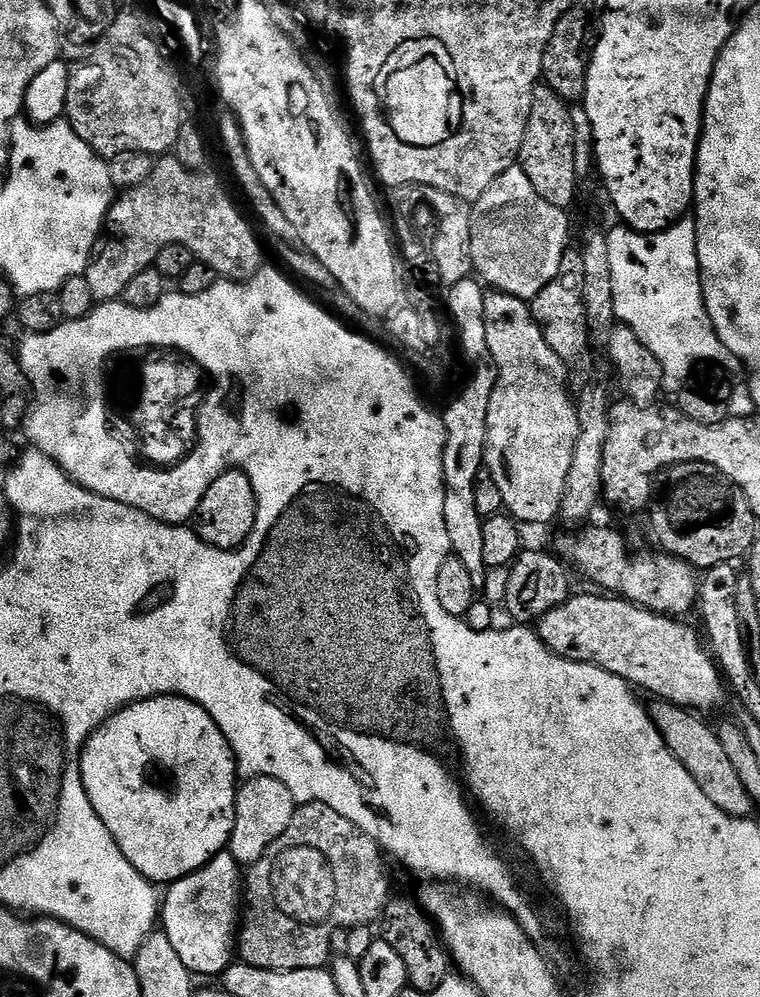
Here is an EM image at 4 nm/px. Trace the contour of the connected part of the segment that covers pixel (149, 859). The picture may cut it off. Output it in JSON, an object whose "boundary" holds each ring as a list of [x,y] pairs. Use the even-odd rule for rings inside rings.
{"boundary":[[[152,696],[149,700],[136,700],[133,704],[128,704],[124,708],[119,708],[117,712],[92,733],[91,738],[84,744],[84,749],[80,755],[80,769],[82,770],[82,786],[86,786],[86,798],[90,798],[90,806],[94,806],[94,814],[102,818],[102,826],[110,830],[110,838],[118,842],[118,850],[126,854],[126,862],[134,866],[153,885],[171,885],[174,880],[181,880],[191,872],[210,862],[216,855],[225,851],[228,847],[228,840],[234,830],[234,818],[236,817],[236,789],[238,787],[238,773],[236,771],[236,759],[230,750],[230,742],[218,730],[214,718],[202,710],[192,700],[187,700],[185,696]]]}

